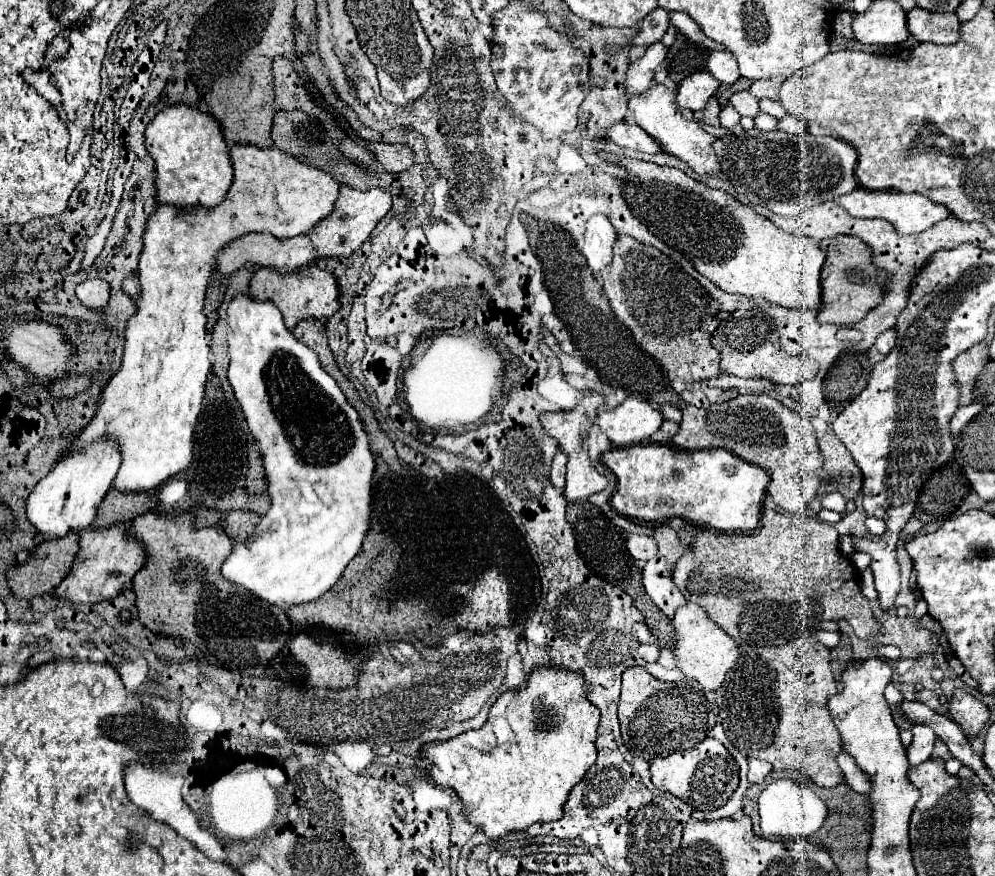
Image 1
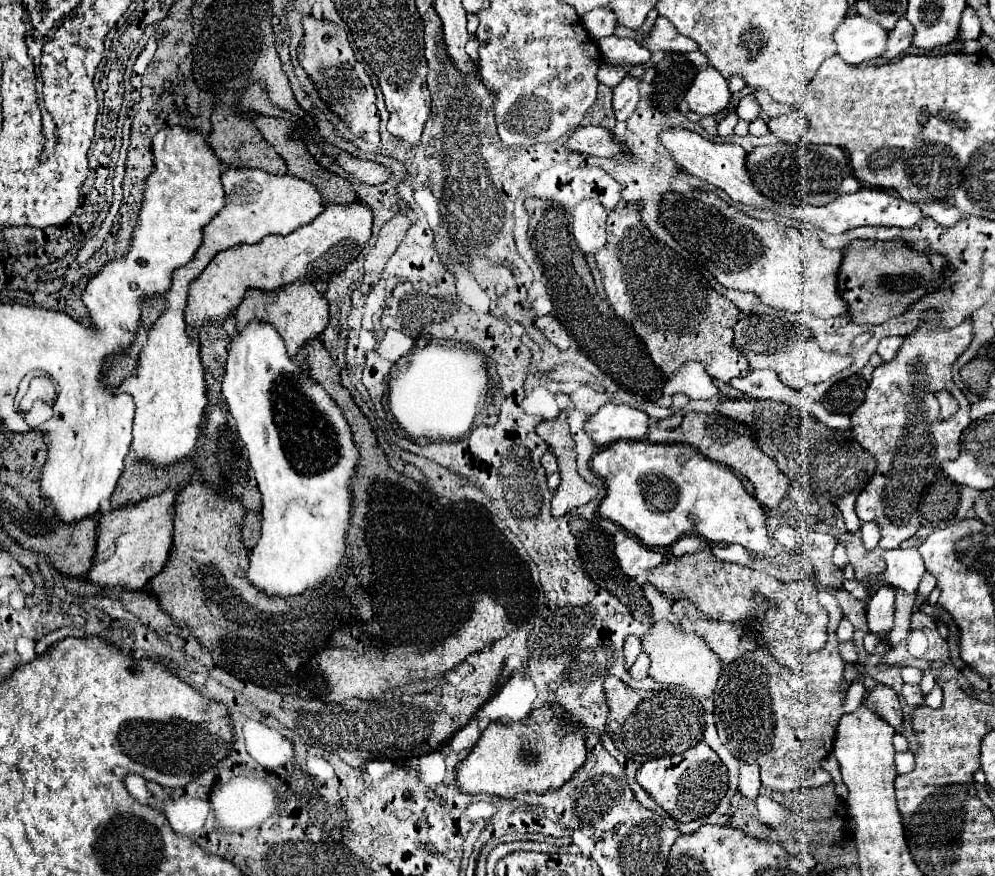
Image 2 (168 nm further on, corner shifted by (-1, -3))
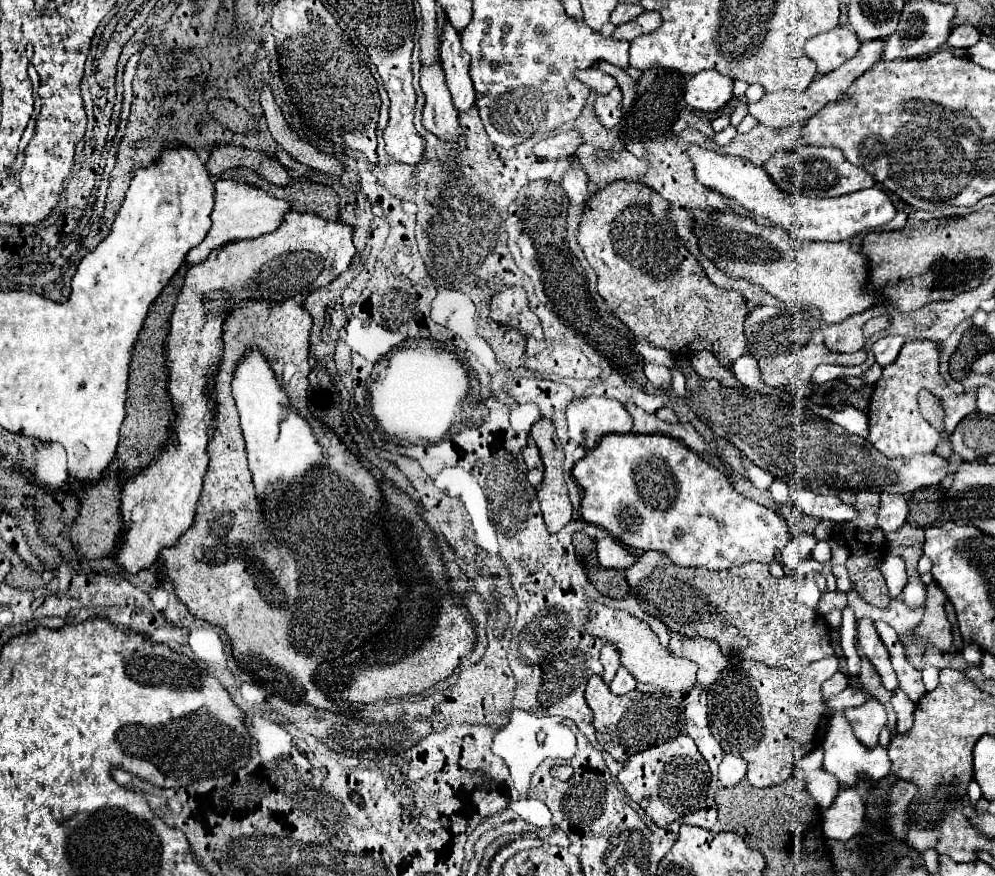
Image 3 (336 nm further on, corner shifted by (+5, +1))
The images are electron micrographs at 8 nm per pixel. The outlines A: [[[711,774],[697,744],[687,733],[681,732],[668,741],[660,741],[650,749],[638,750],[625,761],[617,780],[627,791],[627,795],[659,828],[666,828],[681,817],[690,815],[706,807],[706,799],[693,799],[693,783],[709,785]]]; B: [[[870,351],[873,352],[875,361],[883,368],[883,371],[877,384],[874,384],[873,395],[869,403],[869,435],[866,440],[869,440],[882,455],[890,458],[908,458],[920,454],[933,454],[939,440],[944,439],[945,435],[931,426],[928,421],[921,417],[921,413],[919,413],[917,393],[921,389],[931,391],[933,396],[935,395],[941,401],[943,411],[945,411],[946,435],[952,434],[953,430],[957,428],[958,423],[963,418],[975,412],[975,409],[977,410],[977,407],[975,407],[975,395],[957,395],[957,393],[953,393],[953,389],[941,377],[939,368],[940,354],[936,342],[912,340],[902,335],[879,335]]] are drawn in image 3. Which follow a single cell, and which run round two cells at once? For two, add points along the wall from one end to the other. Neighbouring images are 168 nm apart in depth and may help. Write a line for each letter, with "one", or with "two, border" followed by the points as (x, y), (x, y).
A: one
B: two, border (909, 340), (900, 348), (896, 358), (883, 368)

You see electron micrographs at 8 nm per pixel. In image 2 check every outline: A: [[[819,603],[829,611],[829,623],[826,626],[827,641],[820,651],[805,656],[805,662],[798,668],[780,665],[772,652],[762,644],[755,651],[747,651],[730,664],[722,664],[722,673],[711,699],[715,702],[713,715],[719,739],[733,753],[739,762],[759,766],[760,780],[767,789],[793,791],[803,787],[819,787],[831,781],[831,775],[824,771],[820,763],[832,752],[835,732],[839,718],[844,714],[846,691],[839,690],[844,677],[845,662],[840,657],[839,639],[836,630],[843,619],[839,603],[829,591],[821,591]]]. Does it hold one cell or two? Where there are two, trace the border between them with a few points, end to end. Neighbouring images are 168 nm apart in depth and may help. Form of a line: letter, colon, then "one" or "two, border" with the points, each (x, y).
A: one

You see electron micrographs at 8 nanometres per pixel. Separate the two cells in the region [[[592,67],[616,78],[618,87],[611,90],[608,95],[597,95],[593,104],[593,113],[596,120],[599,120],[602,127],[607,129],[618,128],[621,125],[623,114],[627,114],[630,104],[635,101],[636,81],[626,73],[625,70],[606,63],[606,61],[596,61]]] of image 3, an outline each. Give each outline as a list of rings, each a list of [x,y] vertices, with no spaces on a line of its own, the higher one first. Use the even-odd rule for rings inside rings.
[[[606,61],[596,62],[597,63],[594,63],[592,67],[597,67],[599,70],[604,70],[604,72],[608,73],[613,78],[616,78],[623,97],[622,112],[623,114],[627,114],[630,108],[630,104],[633,104],[633,101],[635,101],[635,95],[637,95],[636,81],[634,81],[625,70],[620,69],[619,67],[615,67],[615,65],[606,63]]]
[[[615,87],[608,95],[597,95],[593,104],[593,113],[602,127],[618,128],[623,119],[621,89]]]

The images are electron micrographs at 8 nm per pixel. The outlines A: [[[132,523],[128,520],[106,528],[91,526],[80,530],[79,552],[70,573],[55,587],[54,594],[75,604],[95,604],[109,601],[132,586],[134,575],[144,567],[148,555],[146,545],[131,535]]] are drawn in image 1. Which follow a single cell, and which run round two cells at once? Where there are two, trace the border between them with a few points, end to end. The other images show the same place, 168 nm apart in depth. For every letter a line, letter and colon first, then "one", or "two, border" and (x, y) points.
A: one

